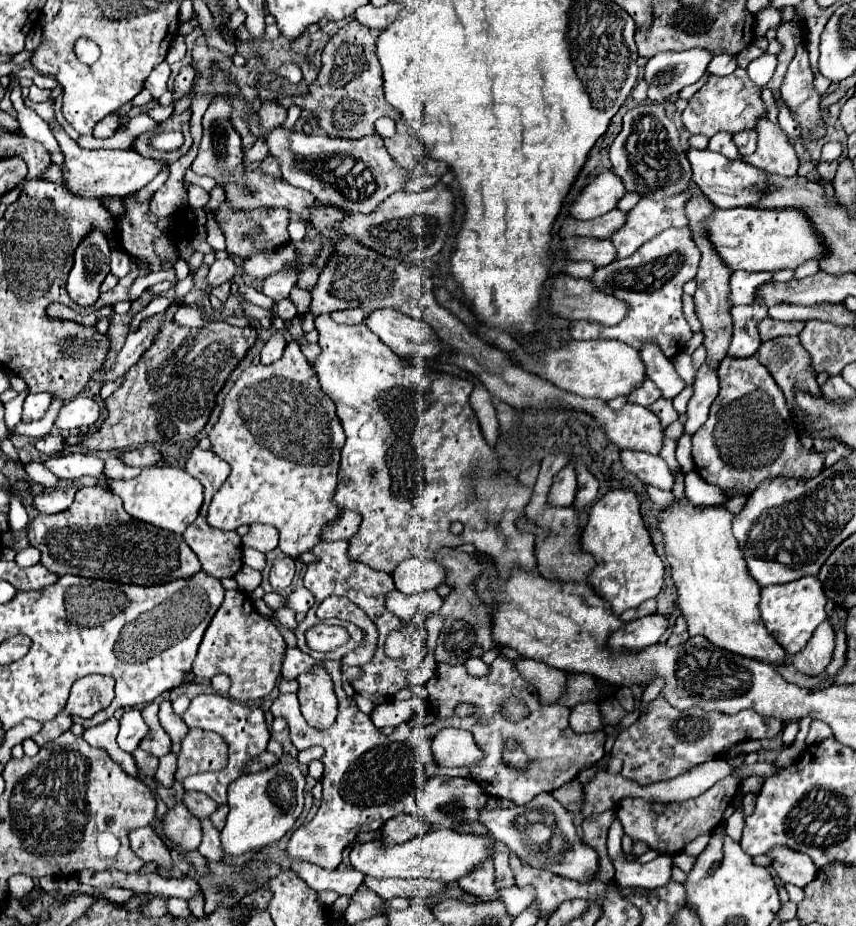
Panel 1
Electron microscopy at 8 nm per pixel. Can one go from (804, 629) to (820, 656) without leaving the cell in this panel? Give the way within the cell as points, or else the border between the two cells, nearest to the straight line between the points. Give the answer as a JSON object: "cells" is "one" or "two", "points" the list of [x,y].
{"cells":"two","points":[[789,658],[803,651],[806,645],[809,644],[810,639],[813,639],[817,628],[828,619]]}

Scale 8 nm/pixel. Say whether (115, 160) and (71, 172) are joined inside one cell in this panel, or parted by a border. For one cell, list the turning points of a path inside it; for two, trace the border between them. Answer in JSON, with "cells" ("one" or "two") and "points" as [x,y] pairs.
{"cells":"one","points":[[76,175]]}

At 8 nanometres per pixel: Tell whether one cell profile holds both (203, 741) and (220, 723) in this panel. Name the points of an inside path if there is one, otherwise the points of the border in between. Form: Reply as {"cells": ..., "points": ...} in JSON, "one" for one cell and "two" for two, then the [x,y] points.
{"cells":"two","points":[[182,782],[190,775],[221,771],[226,767],[228,760],[227,743],[221,735],[204,731],[200,728],[189,728]]}

